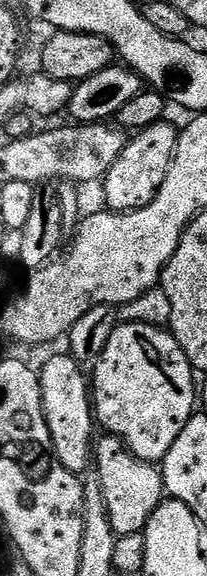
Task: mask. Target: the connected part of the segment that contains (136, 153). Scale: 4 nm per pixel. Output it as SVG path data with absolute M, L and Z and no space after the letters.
M153 122L148 128L140 128L128 139L125 150L113 162L113 166L103 177L107 208L112 212L131 212L153 202L161 182L171 165L175 147L179 141L180 129L168 122Z

